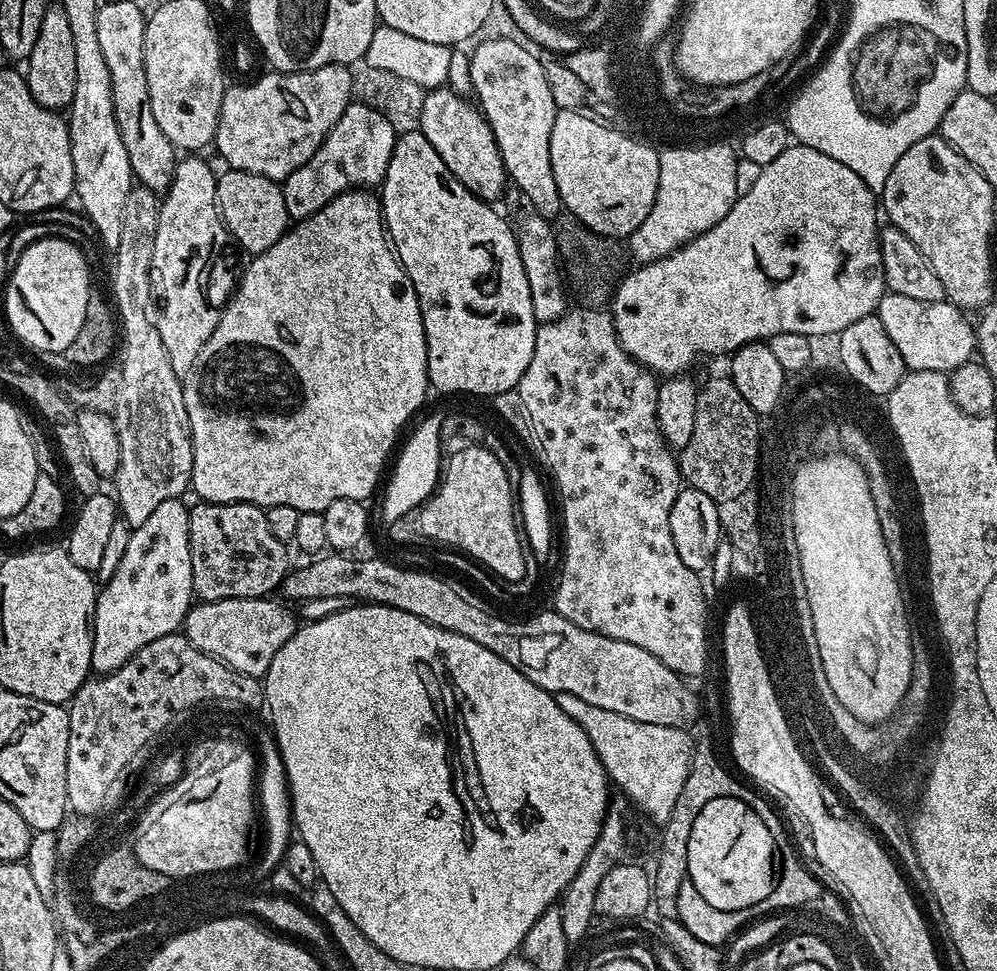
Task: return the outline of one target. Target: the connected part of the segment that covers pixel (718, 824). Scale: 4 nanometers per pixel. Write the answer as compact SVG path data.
M716 798L699 810L690 831L687 879L711 906L726 911L743 910L760 901L768 891L769 859L773 851L766 823L751 806L738 798Z

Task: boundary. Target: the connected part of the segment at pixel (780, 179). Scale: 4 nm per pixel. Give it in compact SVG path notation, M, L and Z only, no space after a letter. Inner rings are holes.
M799 142L793 143L782 154L778 154L774 162L761 167L758 182L754 182L754 186L750 186L750 190L737 199L730 214L722 222L718 222L701 236L695 236L683 248L676 249L669 256L661 256L658 260L650 260L636 266L640 268L633 267L616 285L615 293L610 301L610 315L612 325L616 327L616 336L620 339L620 345L628 351L633 360L637 360L649 372L671 378L687 373L687 368L699 356L725 355L724 357L727 357L738 351L743 344L766 342L774 334L793 332L809 338L832 335L835 337L844 332L846 326L873 315L886 293L884 258L880 253L882 224L876 221L876 212L878 216L877 193L869 190L866 182L862 182L862 178L858 178L858 174L854 174L850 166L842 166L838 158L830 158L830 154L822 154L822 150L814 150Z

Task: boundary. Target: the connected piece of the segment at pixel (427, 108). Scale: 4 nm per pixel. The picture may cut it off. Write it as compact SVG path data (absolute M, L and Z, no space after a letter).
M451 87L433 88L424 97L424 105L422 106L419 122L419 131L430 142L430 146L434 146L434 150L438 150L438 154L442 158L442 162L446 162L448 169L462 181L470 191L476 193L482 200L489 202L495 201L495 196L500 196L504 192L504 184L509 183L508 172L504 168L504 162L500 148L496 144L496 139L492 133L492 128L488 125L488 120L483 112L471 99L463 100L456 92L451 92Z

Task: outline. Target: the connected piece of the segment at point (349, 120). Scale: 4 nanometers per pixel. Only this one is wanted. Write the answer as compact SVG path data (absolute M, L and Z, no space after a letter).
M363 102L349 103L318 151L283 181L289 217L296 222L305 220L307 216L322 211L335 196L341 196L343 192L364 190L372 186L368 184L383 185L397 135L397 130L381 109Z

